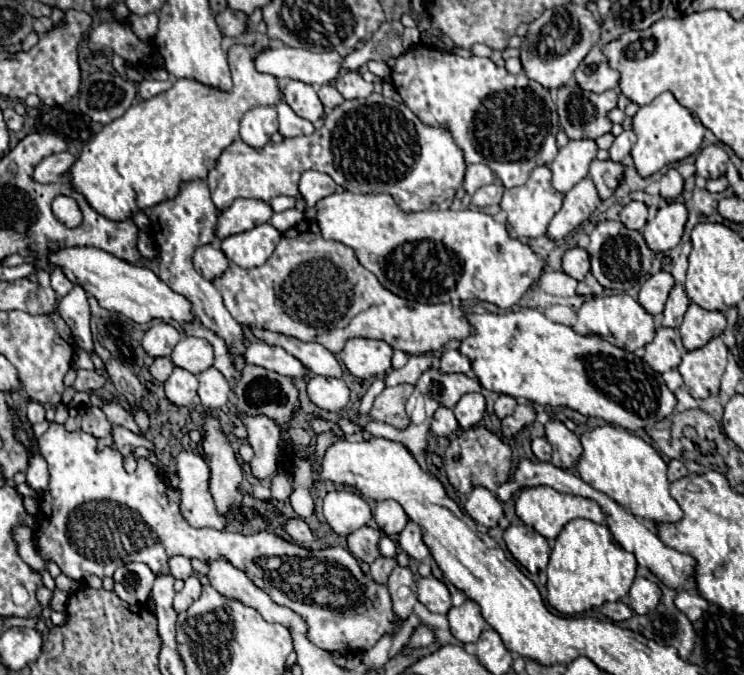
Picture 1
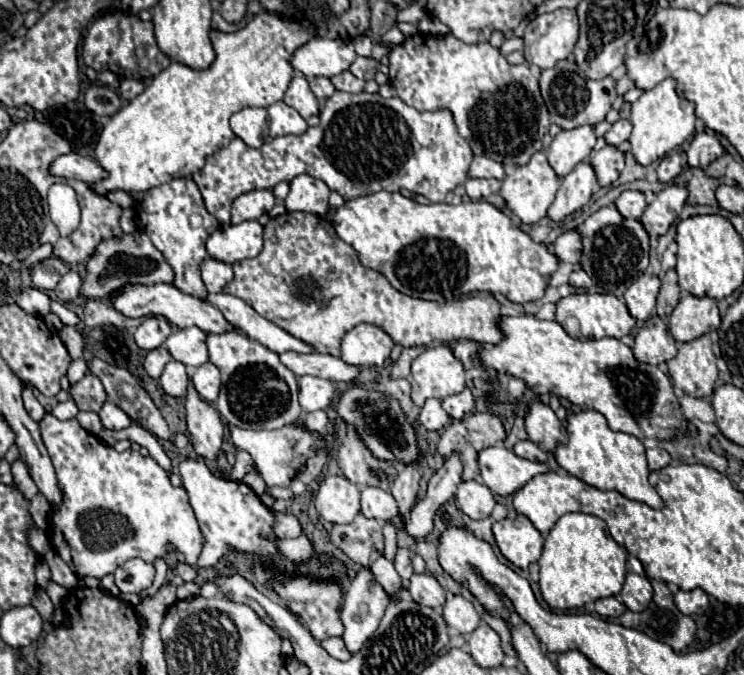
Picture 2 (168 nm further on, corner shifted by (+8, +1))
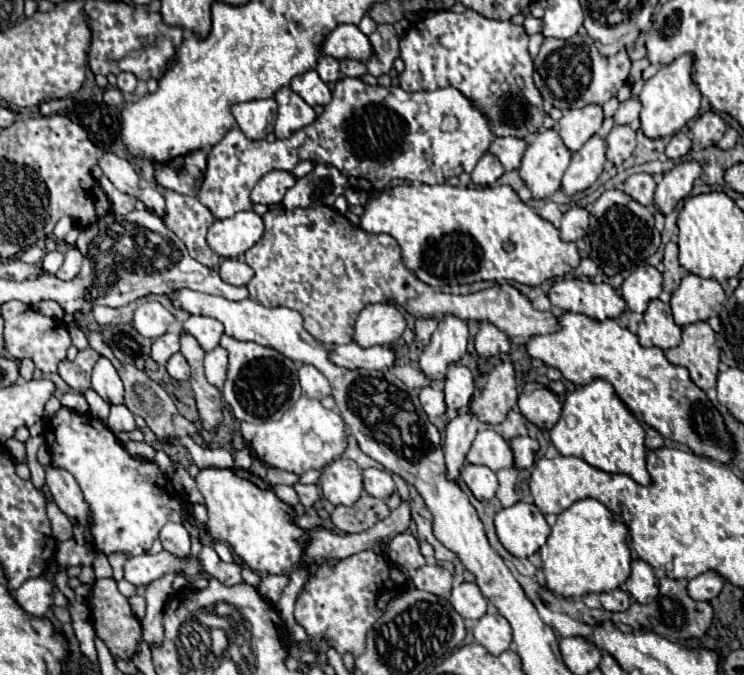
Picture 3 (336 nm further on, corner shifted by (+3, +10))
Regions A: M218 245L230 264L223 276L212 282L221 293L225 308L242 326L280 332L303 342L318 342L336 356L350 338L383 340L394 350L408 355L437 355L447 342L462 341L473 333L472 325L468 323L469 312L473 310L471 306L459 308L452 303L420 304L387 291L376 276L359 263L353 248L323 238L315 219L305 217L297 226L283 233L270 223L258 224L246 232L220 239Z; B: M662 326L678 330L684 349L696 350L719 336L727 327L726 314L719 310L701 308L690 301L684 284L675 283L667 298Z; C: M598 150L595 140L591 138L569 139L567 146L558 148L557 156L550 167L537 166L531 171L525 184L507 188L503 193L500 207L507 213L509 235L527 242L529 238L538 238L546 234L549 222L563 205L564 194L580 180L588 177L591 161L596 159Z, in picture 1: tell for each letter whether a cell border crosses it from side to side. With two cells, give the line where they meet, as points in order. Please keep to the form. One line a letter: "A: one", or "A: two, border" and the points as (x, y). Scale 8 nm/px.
A: two, border (282, 233), (272, 253), (260, 266), (241, 267), (234, 262), (230, 263)
B: two, border (690, 301), (684, 315), (678, 329)
C: two, border (550, 167), (551, 184), (563, 195)

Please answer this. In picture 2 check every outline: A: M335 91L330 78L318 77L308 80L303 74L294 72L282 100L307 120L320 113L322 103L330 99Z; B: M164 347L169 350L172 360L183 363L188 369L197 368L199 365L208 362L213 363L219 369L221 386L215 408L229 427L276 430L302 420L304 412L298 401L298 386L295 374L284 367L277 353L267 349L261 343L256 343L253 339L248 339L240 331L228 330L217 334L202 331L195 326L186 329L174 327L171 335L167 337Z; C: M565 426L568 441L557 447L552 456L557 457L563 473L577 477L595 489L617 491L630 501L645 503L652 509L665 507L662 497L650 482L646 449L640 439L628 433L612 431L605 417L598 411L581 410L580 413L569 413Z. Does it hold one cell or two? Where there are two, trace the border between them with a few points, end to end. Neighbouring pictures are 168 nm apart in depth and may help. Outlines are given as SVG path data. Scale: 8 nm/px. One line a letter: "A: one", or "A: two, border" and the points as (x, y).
A: two, border (308, 80), (310, 90), (321, 103)
B: two, border (206, 332), (205, 343), (209, 361)
C: one

